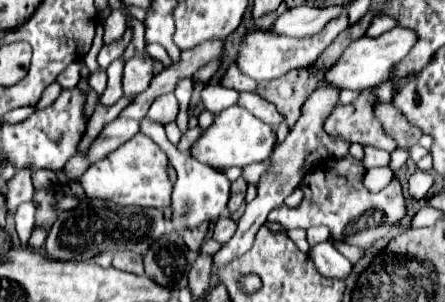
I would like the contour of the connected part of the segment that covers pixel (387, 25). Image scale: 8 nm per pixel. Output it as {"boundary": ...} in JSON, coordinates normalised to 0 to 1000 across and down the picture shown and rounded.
{"boundary":[[[881,53],[876,60],[867,60],[867,66],[858,66],[858,60],[845,60],[836,79],[831,79],[831,93],[827,93],[827,119],[836,119],[836,126],[845,126],[845,119],[854,119],[854,113],[863,113],[867,99],[881,99],[890,86],[890,66],[881,66]]]}

